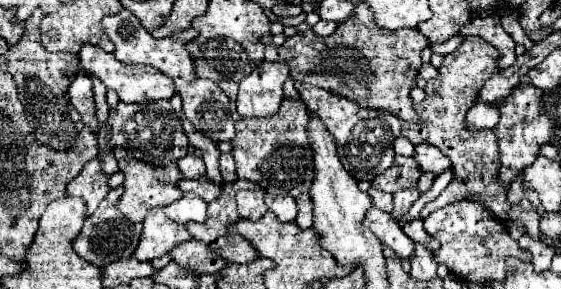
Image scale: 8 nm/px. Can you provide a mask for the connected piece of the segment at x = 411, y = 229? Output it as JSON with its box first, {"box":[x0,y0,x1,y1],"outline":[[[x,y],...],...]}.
{"box":[402,218,440,252],"outline":[[[420,218],[412,220],[410,224],[404,224],[404,226],[402,226],[402,230],[404,230],[404,232],[406,232],[406,236],[410,236],[414,242],[424,244],[424,246],[426,246],[426,248],[430,248],[432,252],[436,252],[436,250],[440,248],[438,240],[434,240],[430,234],[426,234],[426,232],[424,232],[424,226],[422,226],[422,220],[420,220]]]}

